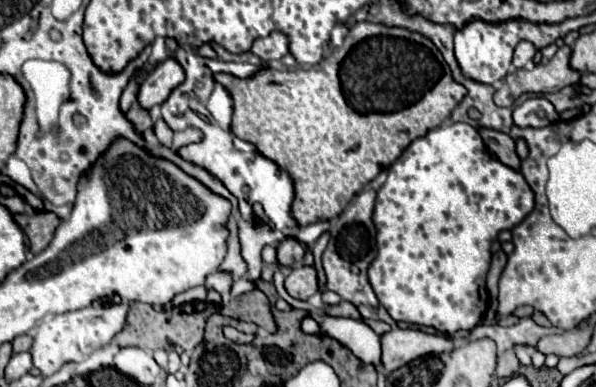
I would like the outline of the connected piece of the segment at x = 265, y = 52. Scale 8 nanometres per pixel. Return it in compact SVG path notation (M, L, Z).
M273 31L265 39L255 39L253 45L251 45L251 53L257 55L261 61L281 59L283 55L287 55L287 51L289 51L287 37L283 33L279 33L279 31Z

